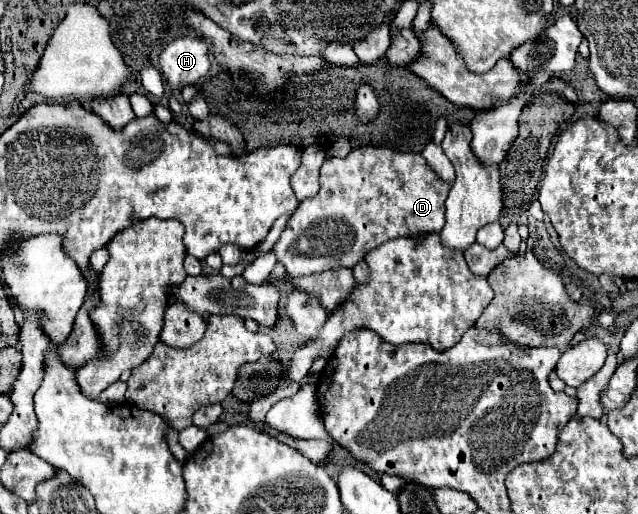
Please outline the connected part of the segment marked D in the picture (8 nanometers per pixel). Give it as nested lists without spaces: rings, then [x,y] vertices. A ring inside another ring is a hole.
[[[360,146],[346,158],[328,158],[320,170],[320,192],[298,204],[272,252],[284,264],[290,278],[318,274],[332,268],[352,268],[372,248],[386,240],[414,236],[418,232],[440,232],[444,226],[444,200],[450,186],[436,178],[420,154],[394,152],[390,148]]]

